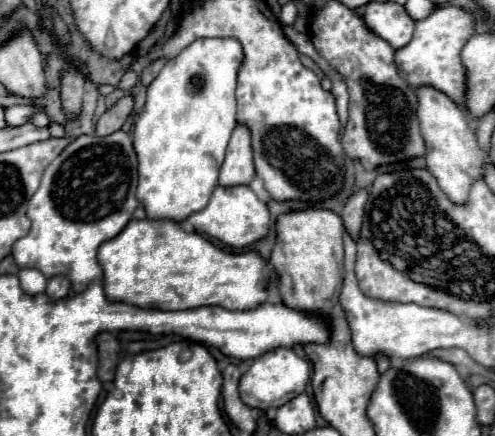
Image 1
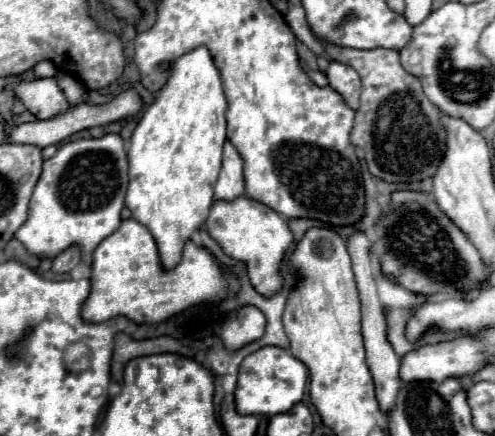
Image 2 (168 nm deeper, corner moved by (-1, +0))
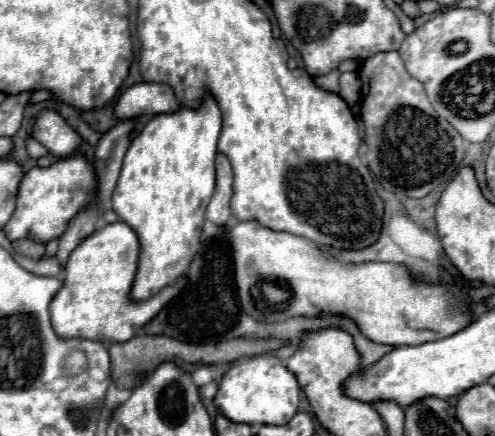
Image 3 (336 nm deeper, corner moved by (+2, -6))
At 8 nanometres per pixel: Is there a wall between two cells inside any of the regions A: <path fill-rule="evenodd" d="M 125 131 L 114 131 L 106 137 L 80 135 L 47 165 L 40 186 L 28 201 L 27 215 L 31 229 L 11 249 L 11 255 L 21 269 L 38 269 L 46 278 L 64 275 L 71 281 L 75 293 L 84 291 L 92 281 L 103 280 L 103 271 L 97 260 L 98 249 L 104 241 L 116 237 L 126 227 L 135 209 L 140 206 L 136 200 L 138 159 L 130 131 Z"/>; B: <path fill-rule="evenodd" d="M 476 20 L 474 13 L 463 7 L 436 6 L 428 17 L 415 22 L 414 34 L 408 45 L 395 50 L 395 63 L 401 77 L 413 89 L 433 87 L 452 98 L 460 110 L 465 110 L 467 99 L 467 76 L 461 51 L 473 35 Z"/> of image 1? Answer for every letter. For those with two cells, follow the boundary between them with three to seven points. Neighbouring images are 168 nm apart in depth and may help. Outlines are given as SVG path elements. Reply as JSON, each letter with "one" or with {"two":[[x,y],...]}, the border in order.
{"A":"one","B":"one"}

